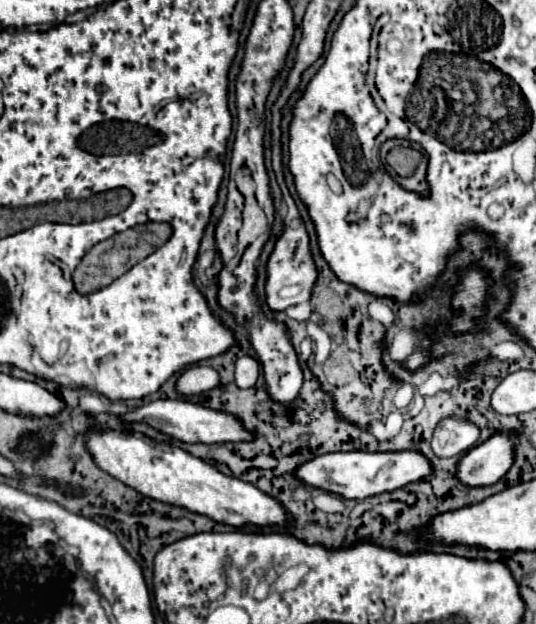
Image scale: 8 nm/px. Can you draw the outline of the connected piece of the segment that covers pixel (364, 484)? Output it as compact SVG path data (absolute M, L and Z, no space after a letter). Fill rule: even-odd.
M333 452L321 454L309 462L299 464L293 470L293 476L313 488L339 494L351 500L363 500L375 494L383 494L385 490L397 490L407 486L409 482L417 482L431 474L429 460L417 452Z

